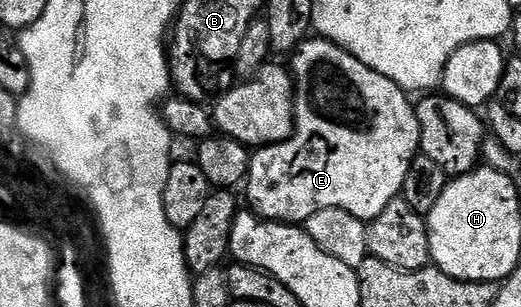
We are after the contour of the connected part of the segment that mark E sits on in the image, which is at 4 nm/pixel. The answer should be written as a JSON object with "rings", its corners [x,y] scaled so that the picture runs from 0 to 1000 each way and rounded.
{"rings":[[[595,121],[560,169],[562,443],[551,459],[484,495],[478,524],[478,661],[488,700],[511,720],[582,733],[605,694],[633,674],[658,681],[702,720],[727,707],[754,648],[768,638],[781,550],[804,498],[808,423],[800,352],[758,264],[720,238],[697,199],[643,147],[633,127]]]}

